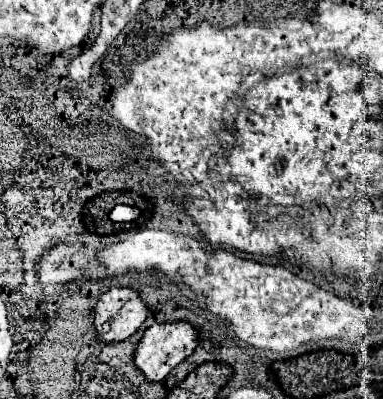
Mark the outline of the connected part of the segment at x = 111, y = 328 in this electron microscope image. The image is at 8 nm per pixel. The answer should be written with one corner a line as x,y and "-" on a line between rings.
111,287
95,303
95,331
101,343
119,343
131,337
147,317
139,293
127,287

